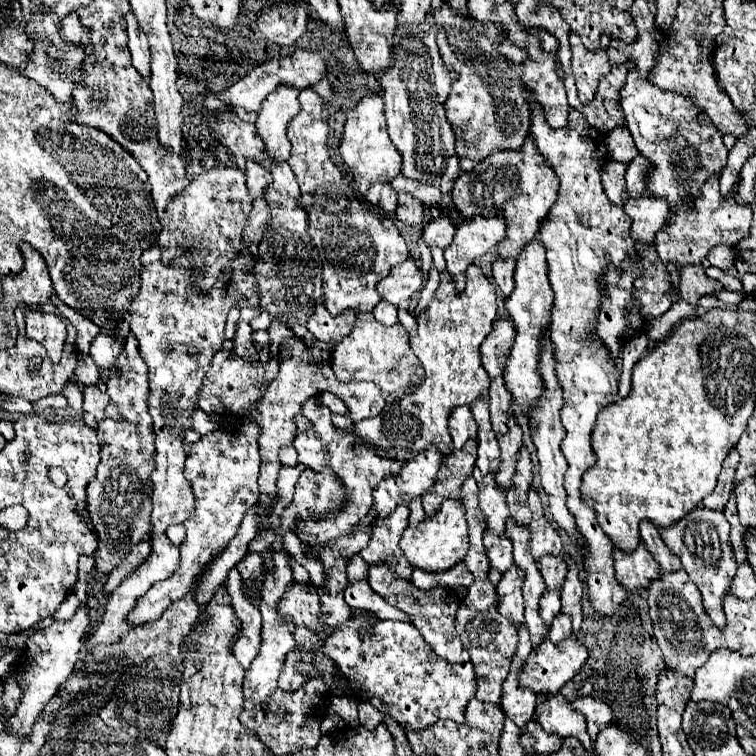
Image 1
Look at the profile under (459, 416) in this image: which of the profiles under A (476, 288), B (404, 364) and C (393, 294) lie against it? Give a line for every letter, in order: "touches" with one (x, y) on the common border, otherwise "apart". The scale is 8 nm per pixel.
A: touches (449, 420)
B: apart
C: apart

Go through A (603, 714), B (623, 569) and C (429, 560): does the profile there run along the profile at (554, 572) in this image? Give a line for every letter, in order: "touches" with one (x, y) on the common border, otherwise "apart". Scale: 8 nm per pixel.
A: apart
B: apart
C: apart

